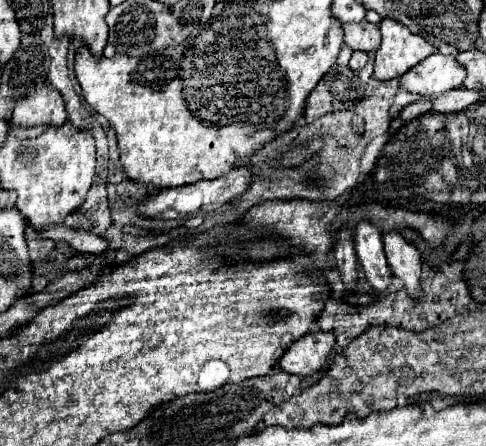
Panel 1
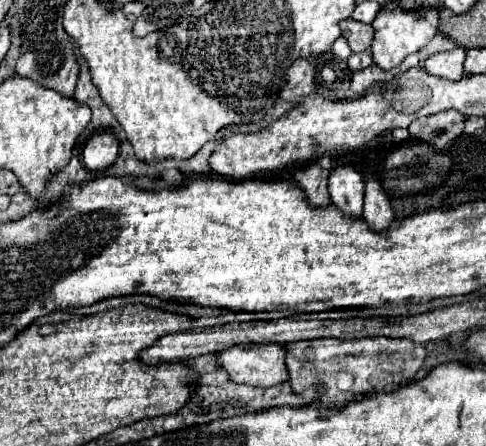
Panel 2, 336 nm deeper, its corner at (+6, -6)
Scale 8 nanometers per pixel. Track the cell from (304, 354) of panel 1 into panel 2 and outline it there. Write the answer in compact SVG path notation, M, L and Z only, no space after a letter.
M240 344L240 346L232 346L226 348L224 352L220 352L220 366L226 368L230 380L240 382L240 384L248 384L248 386L260 386L260 388L268 388L268 386L276 386L288 380L288 368L286 368L286 346L284 344Z

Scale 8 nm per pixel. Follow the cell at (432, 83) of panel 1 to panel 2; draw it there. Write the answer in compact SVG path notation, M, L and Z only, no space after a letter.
M454 48L454 50L438 52L438 54L434 54L434 56L430 56L426 60L424 70L428 74L434 74L434 76L440 76L440 78L460 80L464 76L464 72L462 72L464 58L466 58L464 48Z

